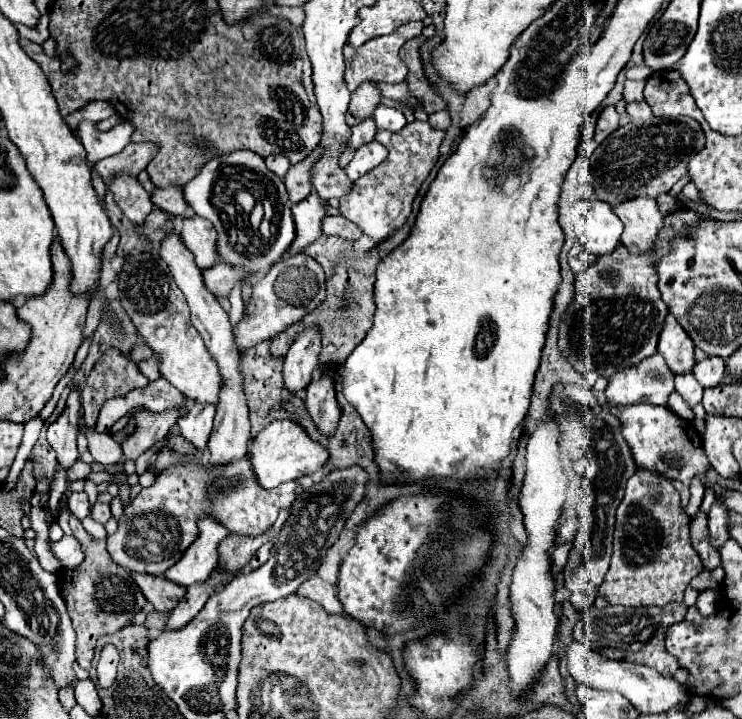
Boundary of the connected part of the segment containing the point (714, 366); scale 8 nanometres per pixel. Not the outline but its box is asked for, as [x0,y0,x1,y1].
[694,358,724,388]

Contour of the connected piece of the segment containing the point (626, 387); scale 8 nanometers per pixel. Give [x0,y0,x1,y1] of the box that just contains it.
[606,354,674,406]

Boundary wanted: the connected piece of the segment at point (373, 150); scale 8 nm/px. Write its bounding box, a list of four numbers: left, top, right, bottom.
[346,140,388,182]

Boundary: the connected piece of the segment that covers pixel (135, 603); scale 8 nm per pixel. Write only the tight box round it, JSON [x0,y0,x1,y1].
[58,516,146,670]

